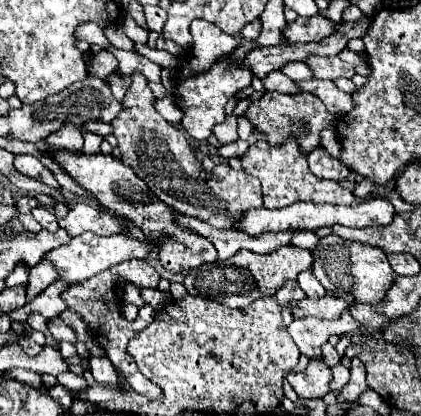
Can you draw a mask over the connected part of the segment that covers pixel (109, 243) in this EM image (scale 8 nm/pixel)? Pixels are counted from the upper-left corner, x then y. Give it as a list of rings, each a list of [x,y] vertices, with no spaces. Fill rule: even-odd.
[[[82,233],[82,235],[74,237],[68,245],[56,247],[56,249],[48,251],[44,255],[44,259],[54,265],[60,281],[64,281],[66,285],[74,285],[74,283],[82,283],[82,281],[86,281],[86,279],[106,271],[108,267],[114,267],[114,265],[122,263],[122,261],[146,259],[150,251],[152,251],[152,245],[146,239],[138,241],[138,239],[126,237],[122,233],[108,235],[108,237],[100,237],[100,235],[92,235],[92,233]]]

